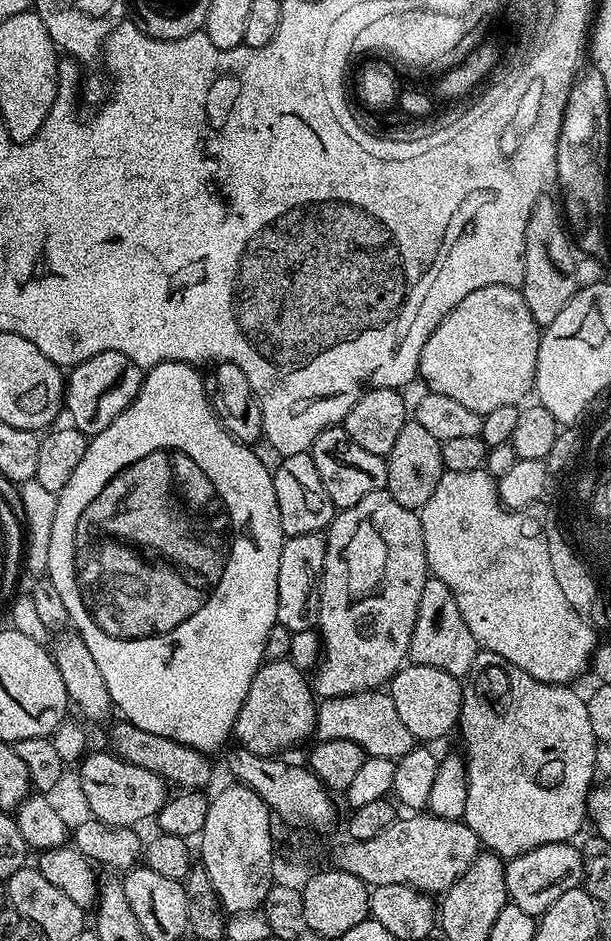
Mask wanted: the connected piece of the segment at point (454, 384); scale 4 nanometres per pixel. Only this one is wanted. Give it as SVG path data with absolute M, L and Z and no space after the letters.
M487 284L482 290L466 294L466 298L462 298L446 318L442 318L434 334L430 334L422 346L419 379L428 383L427 391L446 394L446 398L454 398L467 409L481 414L498 410L498 406L519 405L520 399L533 391L536 382L541 335L542 328L536 324L520 288Z

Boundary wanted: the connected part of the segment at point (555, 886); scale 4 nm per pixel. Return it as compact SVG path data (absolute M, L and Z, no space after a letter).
M572 842L547 844L511 857L504 866L509 901L526 910L526 914L538 918L561 894L566 894L566 890L581 887L584 884L585 853L579 852L574 845Z

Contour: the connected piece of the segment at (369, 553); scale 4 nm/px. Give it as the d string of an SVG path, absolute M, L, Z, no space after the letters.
M388 491L366 494L362 502L354 502L354 506L341 508L332 517L332 523L326 529L326 562L324 573L320 579L320 615L318 617L318 635L322 645L322 655L314 669L314 675L310 683L312 691L317 697L329 698L332 696L349 696L355 692L371 692L380 690L391 681L395 672L399 672L408 660L408 647L410 638L414 634L414 622L418 618L418 602L422 599L422 586L430 579L428 571L428 559L426 558L426 546L424 535L420 525L419 515L413 509L406 506L398 506Z

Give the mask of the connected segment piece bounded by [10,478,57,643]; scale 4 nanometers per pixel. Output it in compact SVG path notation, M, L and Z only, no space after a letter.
M35 478L25 480L21 483L20 490L20 512L23 516L25 534L24 534L24 553L22 556L22 579L21 587L25 588L24 594L17 593L12 602L12 620L11 627L20 634L25 634L26 637L32 638L34 641L45 643L49 639L50 633L39 619L37 609L34 605L34 600L31 592L38 583L47 575L46 563L50 556L50 537L51 526L54 523L54 513L57 509L56 493L43 488L39 485Z

